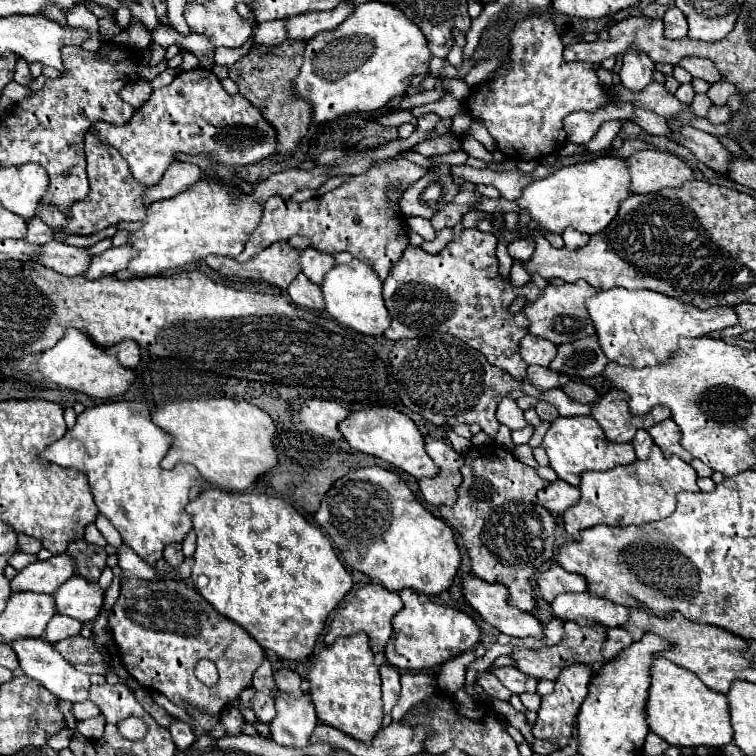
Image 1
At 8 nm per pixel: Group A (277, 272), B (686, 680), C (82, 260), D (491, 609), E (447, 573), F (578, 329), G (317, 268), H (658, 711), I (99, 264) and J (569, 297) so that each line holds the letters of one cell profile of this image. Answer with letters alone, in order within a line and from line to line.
A
B H
C
D
E
F J
G
I

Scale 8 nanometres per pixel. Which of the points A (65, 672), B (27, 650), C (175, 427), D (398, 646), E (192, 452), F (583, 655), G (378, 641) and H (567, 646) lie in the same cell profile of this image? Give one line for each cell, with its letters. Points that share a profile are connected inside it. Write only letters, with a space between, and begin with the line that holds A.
A B
C E
D
F H
G

